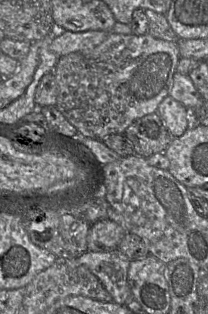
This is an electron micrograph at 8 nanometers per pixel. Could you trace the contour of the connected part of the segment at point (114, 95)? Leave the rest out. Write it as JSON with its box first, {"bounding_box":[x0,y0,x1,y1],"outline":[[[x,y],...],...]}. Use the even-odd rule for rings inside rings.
{"bounding_box":[52,33,180,140],"outline":[[[108,33],[106,39],[90,51],[59,57],[52,70],[58,85],[56,108],[85,137],[103,140],[110,134],[124,134],[135,120],[156,112],[161,101],[169,95],[180,58],[175,42],[154,38],[149,33]]]}

